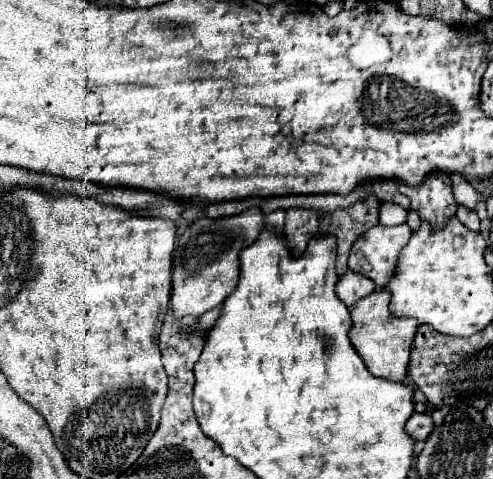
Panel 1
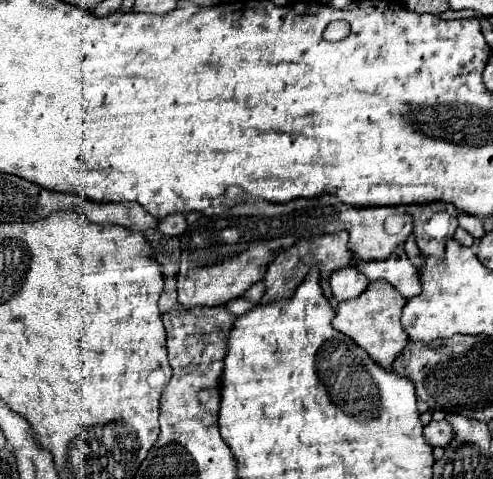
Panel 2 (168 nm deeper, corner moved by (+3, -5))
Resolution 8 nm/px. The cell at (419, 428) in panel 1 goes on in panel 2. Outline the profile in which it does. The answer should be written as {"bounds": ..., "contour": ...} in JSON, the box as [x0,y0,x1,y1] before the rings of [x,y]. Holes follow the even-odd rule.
{"bounds":[423,421,453,447],"contour":[[[431,421],[423,435],[433,447],[447,447],[453,441],[453,427],[447,421]]]}

